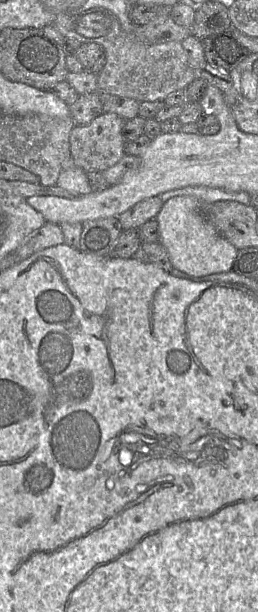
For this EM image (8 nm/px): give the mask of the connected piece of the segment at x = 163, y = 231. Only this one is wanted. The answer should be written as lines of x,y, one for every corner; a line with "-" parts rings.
176,196
164,202
155,217
159,242
166,248
172,266
192,277
203,277
232,270
237,256
234,245
219,235
205,216
205,206
192,196

